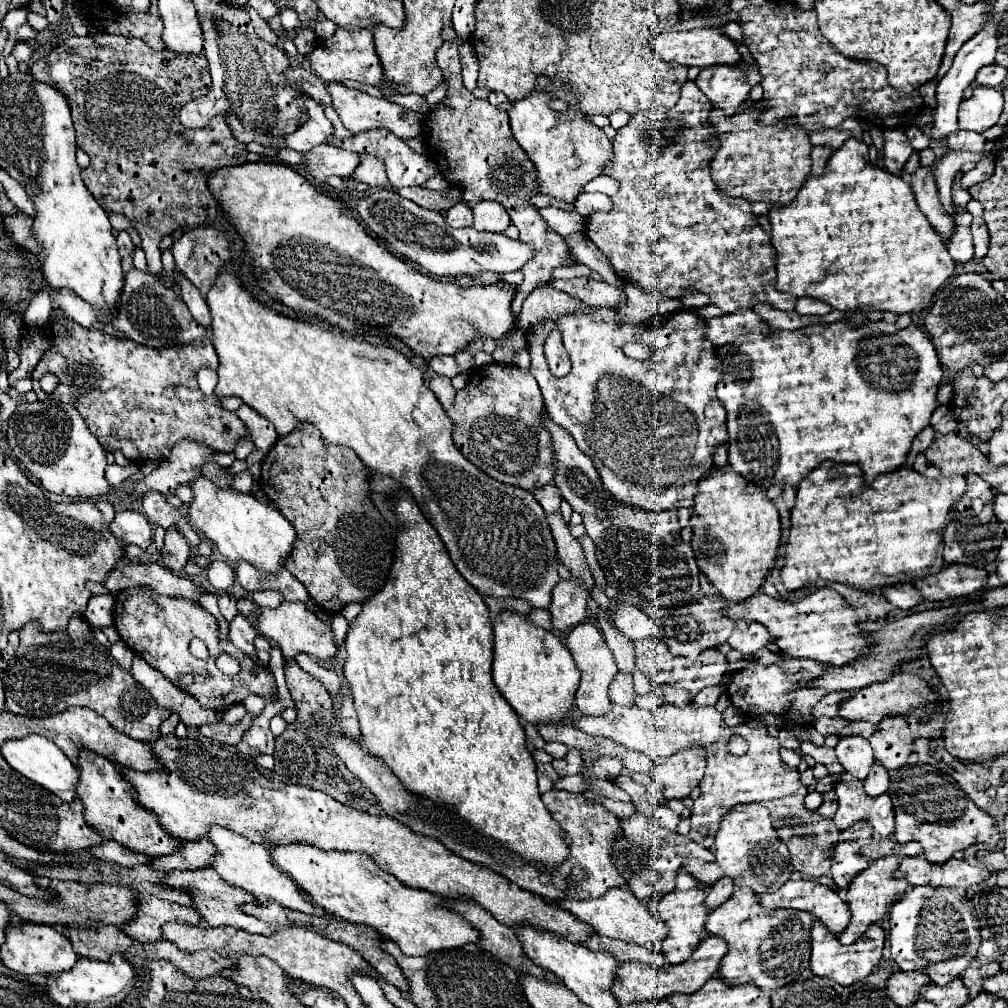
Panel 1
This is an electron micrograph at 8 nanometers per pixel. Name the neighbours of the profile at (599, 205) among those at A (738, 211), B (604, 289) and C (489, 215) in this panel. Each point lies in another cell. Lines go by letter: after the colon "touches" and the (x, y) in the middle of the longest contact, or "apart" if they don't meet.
A: touches (602, 211)
B: apart
C: apart

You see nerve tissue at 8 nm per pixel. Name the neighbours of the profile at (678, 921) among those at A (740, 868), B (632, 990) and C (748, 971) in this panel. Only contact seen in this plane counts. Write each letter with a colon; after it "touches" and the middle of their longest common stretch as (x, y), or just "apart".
A: touches (695, 877)
B: touches (690, 956)
C: touches (706, 922)

